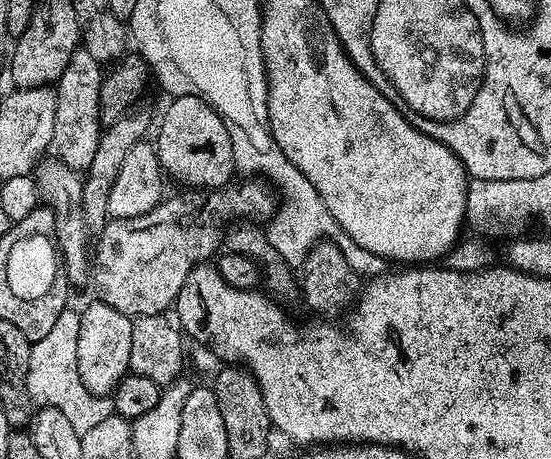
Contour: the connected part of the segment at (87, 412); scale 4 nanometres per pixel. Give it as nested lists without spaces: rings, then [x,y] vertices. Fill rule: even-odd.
[[[64,309],[61,317],[53,324],[53,330],[41,341],[31,344],[29,369],[25,376],[27,391],[36,404],[59,409],[68,417],[70,424],[82,433],[93,429],[97,421],[115,414],[115,400],[111,397],[94,395],[81,383],[77,365],[77,337],[80,312]]]

